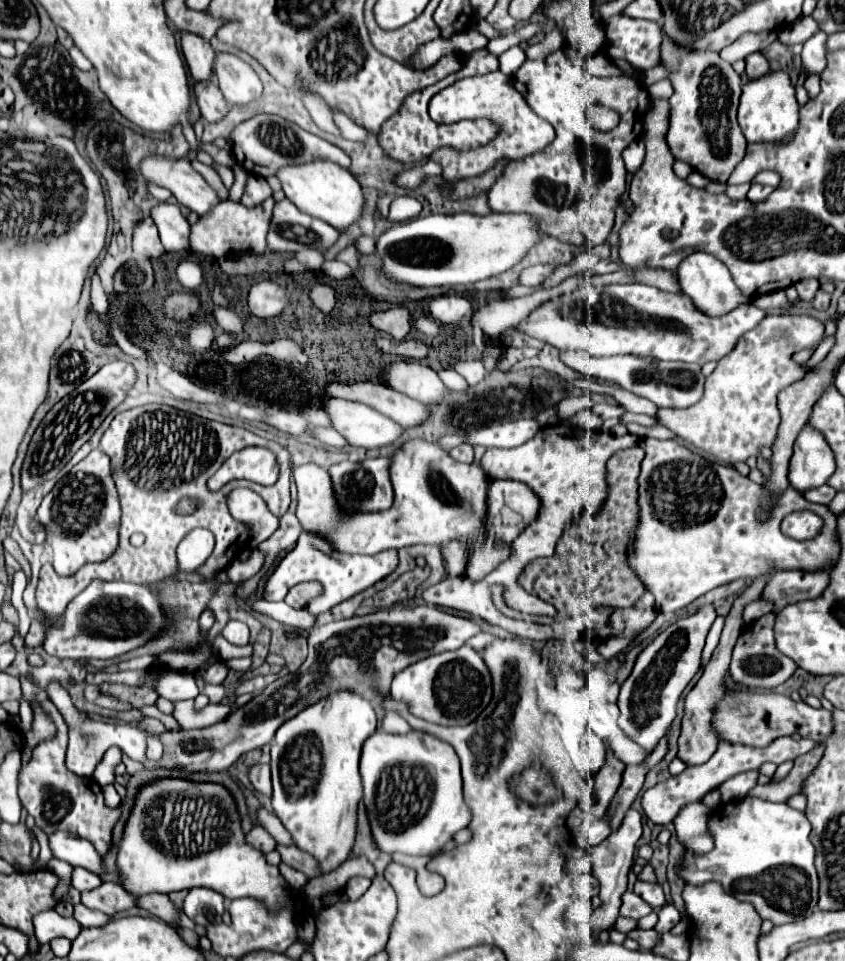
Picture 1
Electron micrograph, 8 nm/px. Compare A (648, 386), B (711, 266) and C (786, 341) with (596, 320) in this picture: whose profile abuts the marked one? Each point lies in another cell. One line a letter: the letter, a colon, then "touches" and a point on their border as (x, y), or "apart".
A: touches (632, 355)
B: touches (704, 311)
C: touches (740, 338)

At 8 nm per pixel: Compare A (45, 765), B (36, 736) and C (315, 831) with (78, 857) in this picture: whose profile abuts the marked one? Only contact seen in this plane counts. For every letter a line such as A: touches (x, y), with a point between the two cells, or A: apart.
A: touches (80, 837)
B: apart
C: apart

